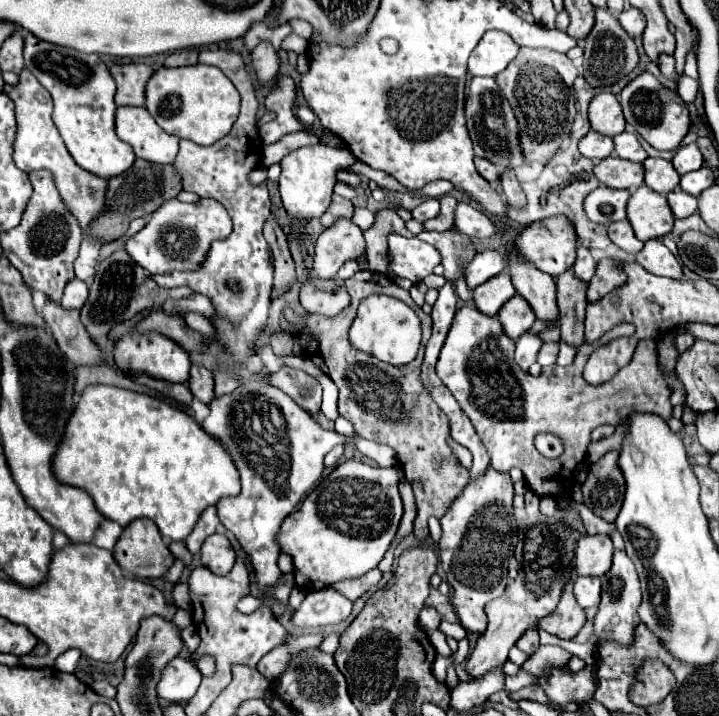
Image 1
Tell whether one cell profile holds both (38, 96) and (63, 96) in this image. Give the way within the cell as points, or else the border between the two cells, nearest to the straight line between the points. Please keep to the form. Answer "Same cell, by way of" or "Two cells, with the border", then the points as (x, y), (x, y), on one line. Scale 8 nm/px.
Two cells, with the border (25, 68), (40, 81), (52, 96), (52, 119), (54, 120), (54, 125), (58, 128), (72, 159), (84, 171), (88, 172)

